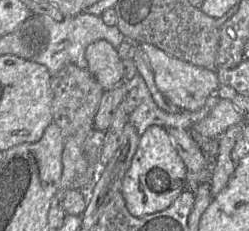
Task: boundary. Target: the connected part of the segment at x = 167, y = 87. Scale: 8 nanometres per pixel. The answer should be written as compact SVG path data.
M141 43L140 46L148 59L158 90L180 109L186 111L199 110L207 98L219 88L220 84L216 71L179 60L152 44Z

